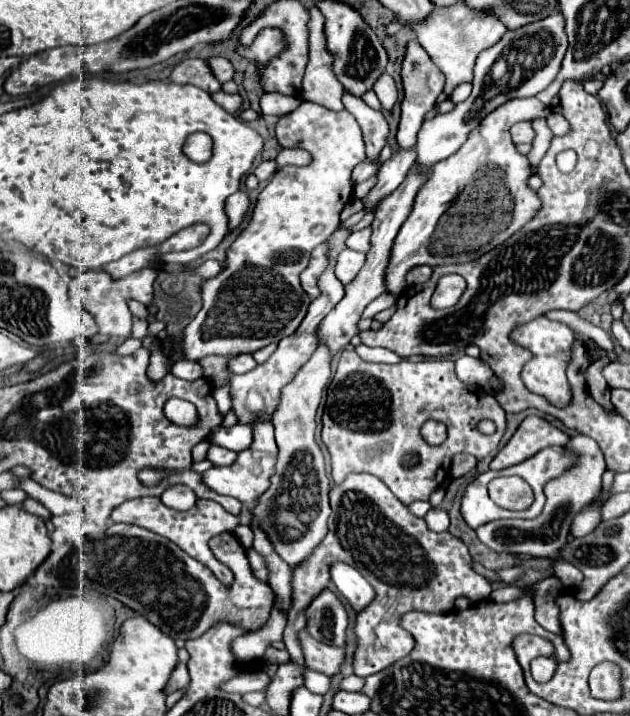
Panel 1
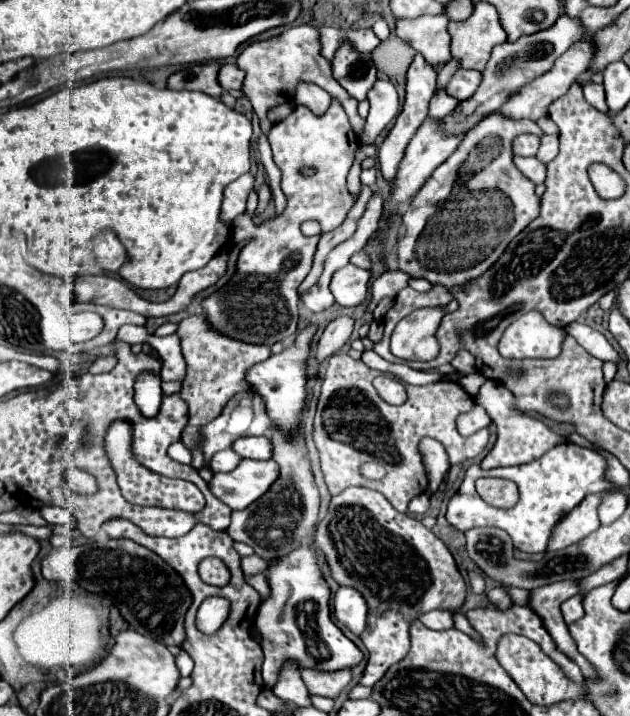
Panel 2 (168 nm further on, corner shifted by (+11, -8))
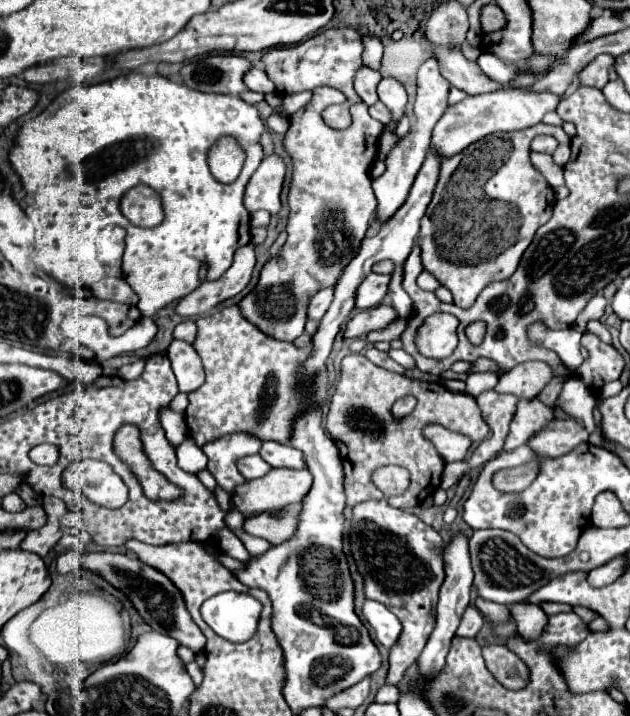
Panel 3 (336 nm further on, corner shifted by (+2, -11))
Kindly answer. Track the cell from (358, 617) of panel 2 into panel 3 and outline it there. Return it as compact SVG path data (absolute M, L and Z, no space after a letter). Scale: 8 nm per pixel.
M365 600L363 610L361 610L361 620L367 622L375 630L377 640L385 648L391 648L401 632L401 624L397 616L393 616L383 604L373 602L373 600Z

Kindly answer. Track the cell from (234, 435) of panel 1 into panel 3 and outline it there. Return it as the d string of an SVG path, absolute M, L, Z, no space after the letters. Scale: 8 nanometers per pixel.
M265 442L259 450L259 456L273 468L305 468L301 452L281 442Z

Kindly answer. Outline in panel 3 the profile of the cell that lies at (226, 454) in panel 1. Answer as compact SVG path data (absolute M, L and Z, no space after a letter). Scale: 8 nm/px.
M253 454L253 456L243 456L241 460L237 460L237 470L239 470L247 480L251 480L251 478L261 478L261 476L265 476L265 474L271 470L271 466L269 466L265 460L261 460L259 454Z

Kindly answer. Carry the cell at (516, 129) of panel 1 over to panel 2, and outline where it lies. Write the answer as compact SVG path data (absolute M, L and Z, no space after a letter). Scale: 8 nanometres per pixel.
M518 135L514 139L514 155L536 155L540 147L540 137L536 135Z

